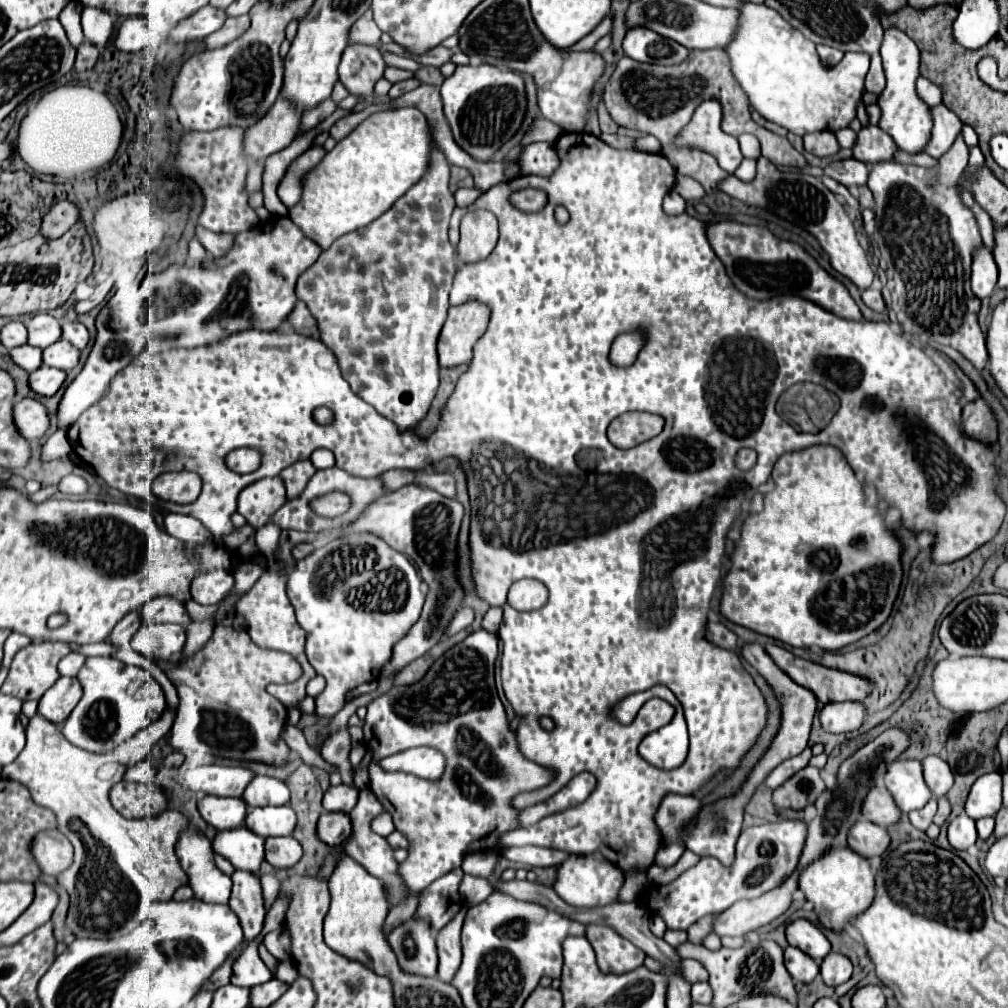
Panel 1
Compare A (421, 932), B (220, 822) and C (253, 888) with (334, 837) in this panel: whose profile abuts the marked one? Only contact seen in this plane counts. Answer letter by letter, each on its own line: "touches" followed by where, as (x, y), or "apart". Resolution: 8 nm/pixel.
A: apart
B: apart
C: apart

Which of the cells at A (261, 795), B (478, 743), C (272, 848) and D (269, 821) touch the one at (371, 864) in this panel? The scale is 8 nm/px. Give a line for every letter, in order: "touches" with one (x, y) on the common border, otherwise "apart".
A: apart
B: touches (377, 798)
C: apart
D: apart

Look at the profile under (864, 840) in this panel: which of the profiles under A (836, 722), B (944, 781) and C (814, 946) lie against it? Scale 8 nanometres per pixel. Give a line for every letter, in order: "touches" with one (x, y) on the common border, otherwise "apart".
A: apart
B: apart
C: apart

